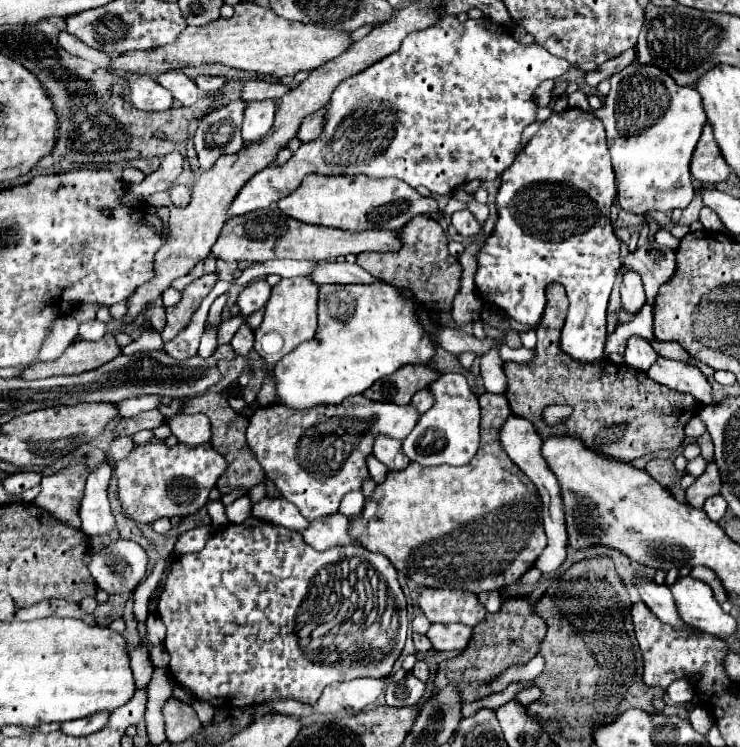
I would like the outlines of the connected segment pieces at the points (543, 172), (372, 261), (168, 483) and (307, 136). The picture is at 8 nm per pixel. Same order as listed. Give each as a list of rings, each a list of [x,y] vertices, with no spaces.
[[[572,107],[562,113],[552,113],[500,179],[502,183],[496,195],[498,221],[478,253],[476,289],[480,297],[504,309],[512,319],[536,327],[544,315],[546,287],[560,283],[568,295],[568,315],[560,335],[562,351],[584,363],[606,359],[606,305],[622,261],[620,241],[608,219],[616,197],[616,183],[602,121],[592,113]]]
[[[428,215],[412,217],[404,229],[398,231],[402,247],[398,251],[388,253],[360,253],[358,265],[372,273],[376,279],[388,281],[404,291],[410,291],[420,301],[426,301],[436,311],[444,313],[452,309],[452,299],[460,291],[460,277],[462,267],[456,257],[448,253],[448,237],[444,235],[438,221],[430,219]]]
[[[146,443],[146,445],[136,445],[132,453],[116,463],[116,477],[118,477],[118,493],[122,501],[124,515],[138,521],[138,523],[154,523],[160,517],[186,517],[200,507],[208,503],[208,493],[216,485],[218,477],[226,471],[226,461],[220,453],[212,449],[210,443],[200,445],[200,447],[188,447],[188,445],[174,445],[168,447],[164,443]]]
[[[320,109],[320,111],[316,111],[316,113],[308,115],[308,117],[304,117],[304,121],[302,121],[302,125],[300,125],[296,137],[298,137],[302,143],[314,141],[316,137],[320,137],[322,125],[324,125],[324,111]]]

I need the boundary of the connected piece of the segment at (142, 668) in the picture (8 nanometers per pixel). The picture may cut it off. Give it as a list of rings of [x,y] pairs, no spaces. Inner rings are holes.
[[[138,647],[136,651],[130,653],[130,665],[132,665],[134,677],[136,677],[136,689],[146,689],[148,681],[152,677],[152,665],[150,665],[148,653],[142,647]]]

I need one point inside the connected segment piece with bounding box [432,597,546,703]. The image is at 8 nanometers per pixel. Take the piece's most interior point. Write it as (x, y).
(512, 636)

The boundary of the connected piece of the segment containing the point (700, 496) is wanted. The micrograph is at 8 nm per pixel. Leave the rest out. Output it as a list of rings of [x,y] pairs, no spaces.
[[[708,463],[706,467],[706,473],[700,475],[692,487],[686,489],[686,499],[688,499],[688,505],[696,507],[696,509],[702,509],[704,501],[716,493],[720,493],[720,471],[718,471],[718,465],[716,463]]]

